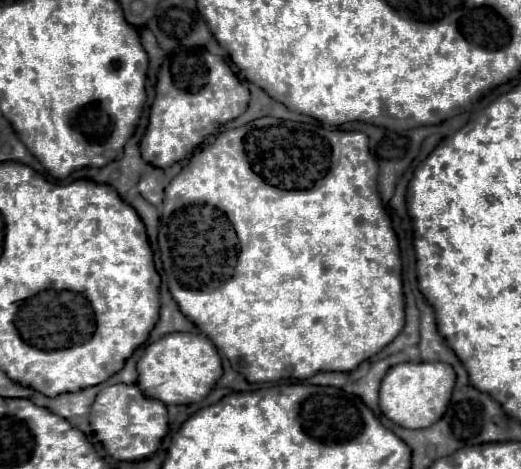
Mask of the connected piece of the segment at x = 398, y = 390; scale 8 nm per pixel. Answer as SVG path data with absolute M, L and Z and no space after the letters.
M403 362L385 374L379 404L383 414L403 428L429 428L445 414L453 386L455 370L445 362Z

